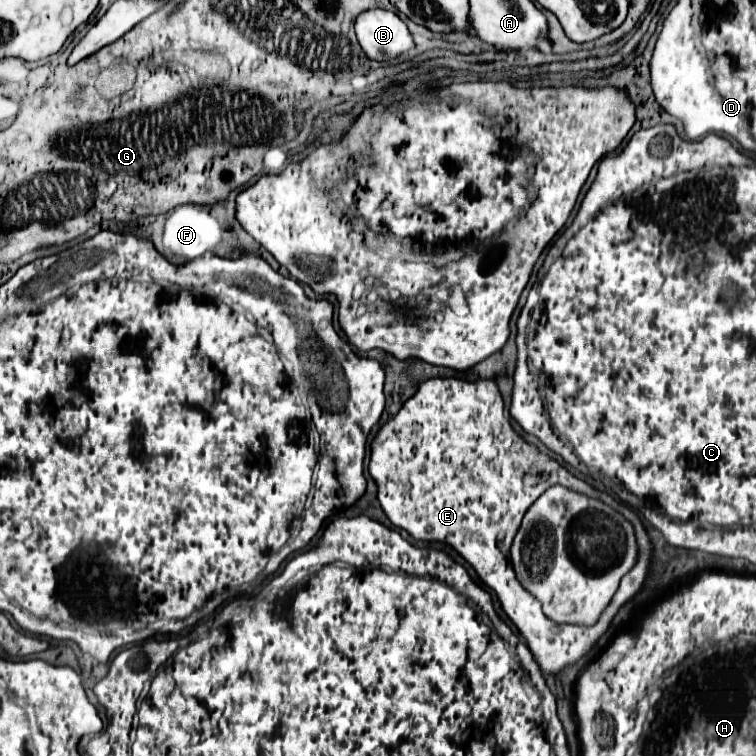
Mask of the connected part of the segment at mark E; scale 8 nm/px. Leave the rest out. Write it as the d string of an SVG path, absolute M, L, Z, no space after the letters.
M433 378L427 380L419 386L419 390L403 404L403 408L399 410L399 414L395 418L391 418L381 430L379 436L373 440L371 444L371 464L369 464L369 474L375 478L377 482L377 498L379 504L383 508L383 512L389 516L389 520L397 526L407 530L415 540L427 540L427 542L445 542L449 546L453 546L479 574L479 578L497 592L497 598L501 602L501 608L505 610L505 614L513 620L513 624L519 628L521 636L527 638L527 644L531 648L531 652L535 654L543 674L555 674L559 672L563 666L577 662L595 642L597 638L607 630L607 626L611 624L613 616L617 614L617 610L631 600L637 590L641 588L647 568L649 568L649 560L651 560L651 544L647 538L643 538L643 548L639 552L639 558L643 564L635 564L631 572L627 572L621 580L621 586L617 590L617 594L613 596L611 604L603 610L603 614L599 616L599 620L593 626L573 626L573 624L559 624L553 622L551 618L547 618L543 614L541 602L529 594L529 590L525 590L517 576L515 570L511 566L511 558L509 558L509 548L511 548L511 538L515 536L523 514L527 512L527 508L549 488L555 484L567 486L571 490L579 490L587 496L595 496L601 498L605 504L617 508L627 520L631 520L631 524L635 526L637 534L645 534L641 520L625 506L621 506L619 502L615 502L611 496L607 494L599 494L595 492L591 486L587 486L585 482L573 478L573 474L567 472L565 466L561 466L557 460L551 460L545 454L539 454L535 446L527 444L509 424L509 420L503 416L503 398L495 386L495 382L491 380L477 380L477 382L467 382L467 380L459 380L459 378Z

